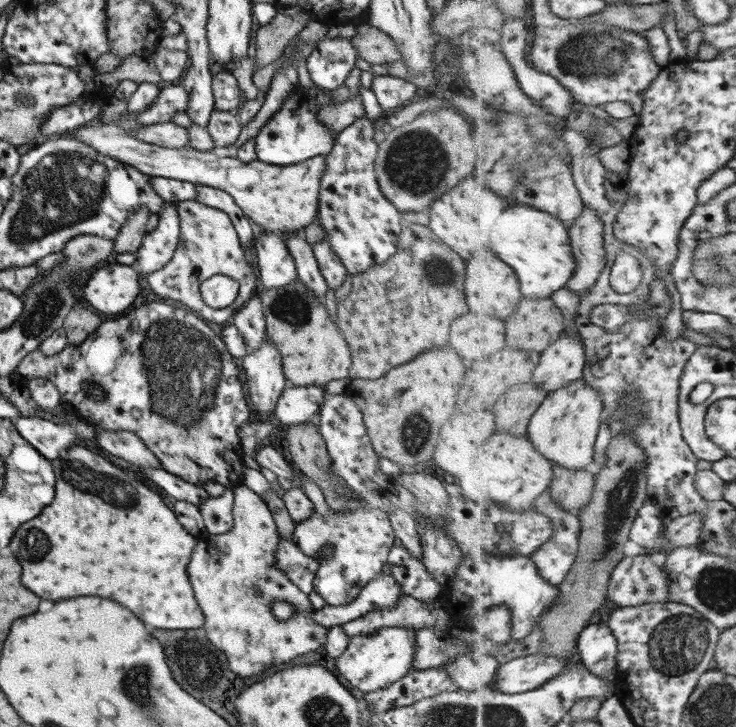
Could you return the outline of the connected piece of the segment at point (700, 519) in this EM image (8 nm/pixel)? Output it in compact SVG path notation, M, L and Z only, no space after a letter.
M691 513L667 522L661 537L667 537L675 547L694 545L701 536L705 513Z

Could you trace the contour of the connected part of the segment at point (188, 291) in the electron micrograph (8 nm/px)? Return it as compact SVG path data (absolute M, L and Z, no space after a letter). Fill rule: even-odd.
M192 200L179 201L176 214L179 222L179 238L171 258L165 266L147 274L147 284L156 299L183 306L197 314L203 321L228 324L231 316L249 299L255 288L255 274L239 244L236 231L225 212ZM222 274L236 280L236 298L225 308L214 309L200 298L199 286L203 280Z

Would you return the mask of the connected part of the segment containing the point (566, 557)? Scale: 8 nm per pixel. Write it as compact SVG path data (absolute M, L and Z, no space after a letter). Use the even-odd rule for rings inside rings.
M551 488L537 498L534 510L547 515L547 517L551 517L551 521L553 521L553 525L555 525L555 536L553 536L551 540L547 540L547 542L530 557L535 561L541 576L546 579L549 584L558 586L566 582L567 575L570 574L578 558L582 523L580 522L578 513L567 512L565 508L561 508L561 506L553 500Z

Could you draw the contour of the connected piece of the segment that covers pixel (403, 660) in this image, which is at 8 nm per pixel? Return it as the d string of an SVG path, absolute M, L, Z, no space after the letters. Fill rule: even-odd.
M386 627L348 640L344 654L334 661L337 672L362 693L373 692L402 678L412 669L414 632L405 628Z

